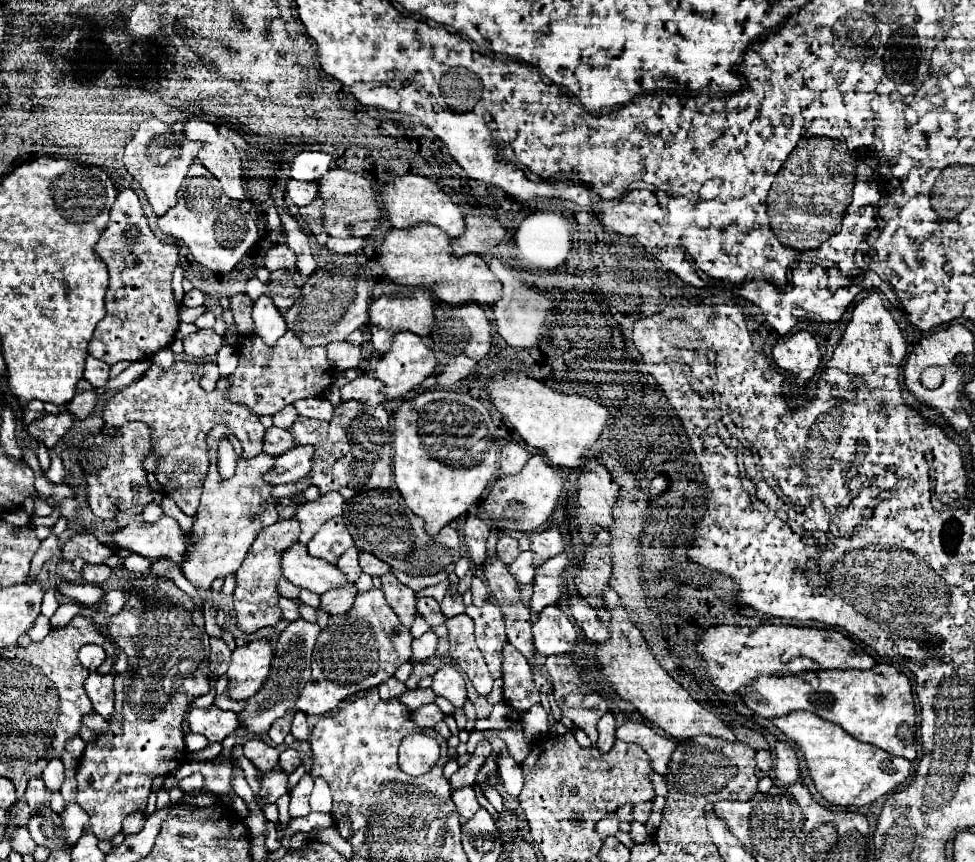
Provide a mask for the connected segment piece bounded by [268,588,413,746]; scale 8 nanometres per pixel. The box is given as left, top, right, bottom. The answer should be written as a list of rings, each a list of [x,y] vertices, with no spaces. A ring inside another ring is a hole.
[[[373,588],[369,592],[359,592],[351,610],[345,616],[329,618],[329,626],[319,634],[311,658],[311,678],[297,698],[293,710],[273,722],[268,731],[269,738],[277,746],[283,744],[295,712],[323,716],[357,690],[367,690],[389,680],[395,670],[411,658],[411,642],[413,636],[409,628],[401,624],[381,590]]]

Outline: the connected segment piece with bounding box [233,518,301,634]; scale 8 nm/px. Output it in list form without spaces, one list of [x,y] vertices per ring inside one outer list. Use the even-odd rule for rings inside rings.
[[[297,518],[279,520],[279,522],[263,528],[259,532],[259,538],[253,542],[253,548],[247,552],[243,566],[235,574],[237,586],[233,592],[237,628],[241,632],[251,634],[263,626],[273,626],[283,618],[281,608],[279,608],[279,596],[281,594],[277,590],[277,584],[283,578],[281,558],[283,558],[283,550],[287,550],[299,542],[299,534],[301,534],[301,522]]]

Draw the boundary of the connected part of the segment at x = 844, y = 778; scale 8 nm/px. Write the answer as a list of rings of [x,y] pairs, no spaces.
[[[797,710],[783,718],[775,718],[773,724],[799,746],[815,788],[831,804],[845,808],[873,804],[877,798],[897,790],[897,786],[903,784],[911,774],[911,762],[907,758],[893,756],[881,748],[863,744],[837,724],[823,720],[817,714]]]

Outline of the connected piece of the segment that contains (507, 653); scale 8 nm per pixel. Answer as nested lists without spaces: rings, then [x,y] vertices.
[[[505,644],[503,648],[503,680],[505,702],[511,708],[527,712],[533,704],[541,700],[541,692],[535,688],[533,672],[527,658],[519,654],[519,650],[515,650],[515,646],[511,644]]]

